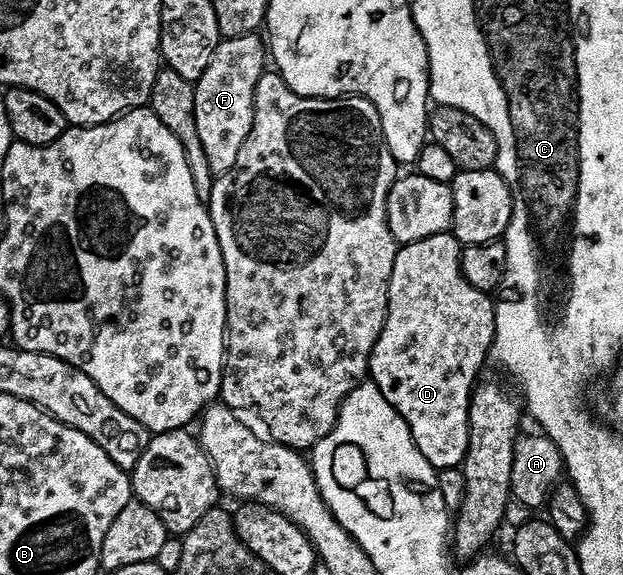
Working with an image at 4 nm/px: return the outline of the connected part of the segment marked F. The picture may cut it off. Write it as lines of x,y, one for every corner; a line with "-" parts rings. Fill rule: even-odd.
246,32
240,36
224,36
213,50
205,74
194,81
197,134
201,137
205,158
209,158
209,170
215,176
224,176
231,169
241,142
245,142
253,126
253,90
257,90
257,82
265,71
263,63
268,60
269,52
262,35

